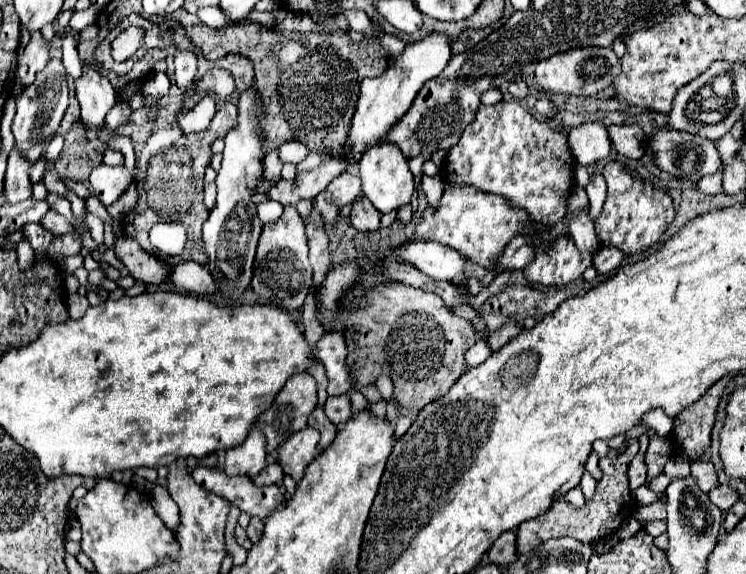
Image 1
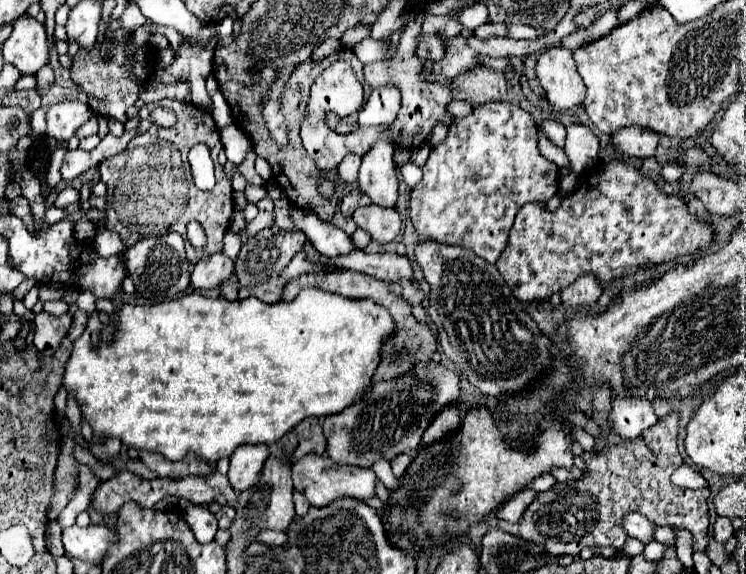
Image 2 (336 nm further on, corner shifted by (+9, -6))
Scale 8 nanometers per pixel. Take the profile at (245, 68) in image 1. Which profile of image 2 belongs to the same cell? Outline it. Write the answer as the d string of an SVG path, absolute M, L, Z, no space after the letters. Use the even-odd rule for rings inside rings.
M160 102L168 104L176 112L176 124L172 128L158 128L150 120L151 112L156 106L144 106L139 110L142 134L136 136L128 148L112 158L106 158L100 164L100 180L106 186L112 186L112 200L107 200L105 214L108 218L108 230L118 232L126 246L136 244L142 238L158 236L166 232L186 234L186 222L196 220L206 230L206 250L220 252L222 238L228 230L230 216L234 210L232 188L218 162L220 132L208 110L198 110L192 104L184 102ZM180 104L180 106L178 106ZM214 142L214 144L210 144ZM194 144L206 144L210 148L212 160L216 164L216 186L214 190L201 191L192 183L190 168L186 174L187 155ZM216 146L216 148L214 148Z

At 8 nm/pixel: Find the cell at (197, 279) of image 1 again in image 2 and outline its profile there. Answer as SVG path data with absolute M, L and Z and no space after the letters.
M206 254L192 270L192 286L194 288L216 288L234 272L234 262L224 254Z

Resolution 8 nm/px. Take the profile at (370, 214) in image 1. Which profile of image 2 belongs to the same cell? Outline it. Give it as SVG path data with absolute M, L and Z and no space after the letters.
M352 190L352 192L348 192L348 194L342 198L342 204L340 204L342 214L344 214L344 216L352 216L354 210L356 210L360 204L364 204L362 198L364 198L364 194L362 194L360 190Z

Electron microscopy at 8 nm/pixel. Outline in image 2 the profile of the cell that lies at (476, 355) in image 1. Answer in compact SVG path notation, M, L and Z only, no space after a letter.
M378 460L372 470L375 472L377 478L389 489L395 490L399 487L399 481L394 476L389 460Z

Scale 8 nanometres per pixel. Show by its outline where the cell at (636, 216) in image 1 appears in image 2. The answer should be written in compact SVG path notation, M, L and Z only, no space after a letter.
M614 158L614 160L602 162L598 174L584 176L584 180L580 175L578 188L570 194L570 196L564 196L564 198L562 198L562 204L560 204L554 212L548 212L548 208L546 208L542 202L526 204L526 206L516 214L514 226L512 226L510 236L508 236L508 246L506 246L504 252L500 254L500 258L498 258L498 262L496 262L496 268L498 268L498 272L502 274L504 282L510 286L512 294L514 294L520 302L530 304L530 302L544 302L544 300L548 300L552 294L562 292L564 286L570 286L572 282L576 282L576 278L580 278L580 276L584 276L584 274L594 274L596 280L600 282L600 288L606 288L606 286L608 286L612 280L616 280L616 278L622 278L622 276L626 276L626 274L630 274L630 272L636 272L636 270L640 270L640 268L644 268L644 266L658 266L658 264L662 264L662 262L676 260L676 258L680 258L680 256L684 256L684 254L694 254L696 250L700 250L700 248L704 248L704 246L708 246L708 244L712 244L712 242L714 242L714 228L708 224L708 220L698 218L696 214L692 214L690 208L688 208L688 204L686 204L680 196L666 194L666 192L658 190L656 184L654 184L648 176L640 174L634 166L626 164L624 160L616 160L616 158Z

